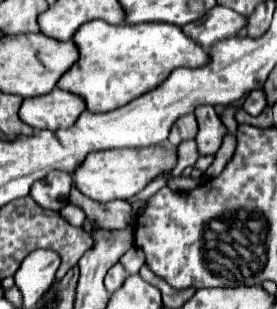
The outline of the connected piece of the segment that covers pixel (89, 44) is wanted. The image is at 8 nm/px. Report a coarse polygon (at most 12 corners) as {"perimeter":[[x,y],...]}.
{"perimeter":[[90,21],[58,87],[118,109],[210,55],[172,23]]}

